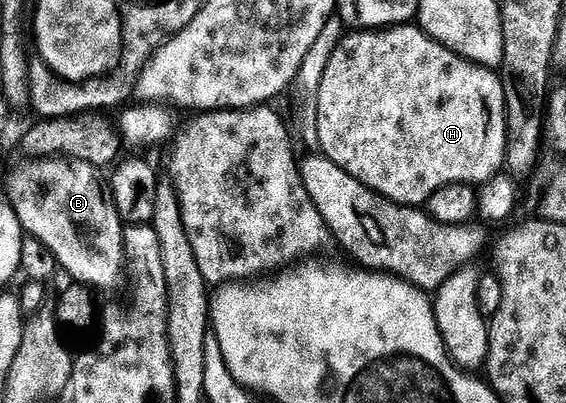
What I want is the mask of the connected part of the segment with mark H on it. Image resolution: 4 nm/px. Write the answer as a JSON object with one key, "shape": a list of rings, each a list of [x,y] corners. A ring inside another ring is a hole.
{"shape":[[[419,24],[393,25],[387,29],[371,31],[352,31],[344,35],[337,43],[337,49],[330,55],[325,74],[322,75],[321,86],[315,96],[316,137],[320,140],[319,152],[330,158],[342,171],[354,175],[354,179],[361,181],[366,187],[378,191],[386,199],[396,201],[399,205],[413,207],[427,206],[430,195],[450,183],[483,186],[485,181],[495,177],[504,169],[506,155],[506,107],[504,106],[504,83],[499,72],[483,65],[476,65],[472,61],[460,57],[450,51],[442,43],[429,37]]]}

